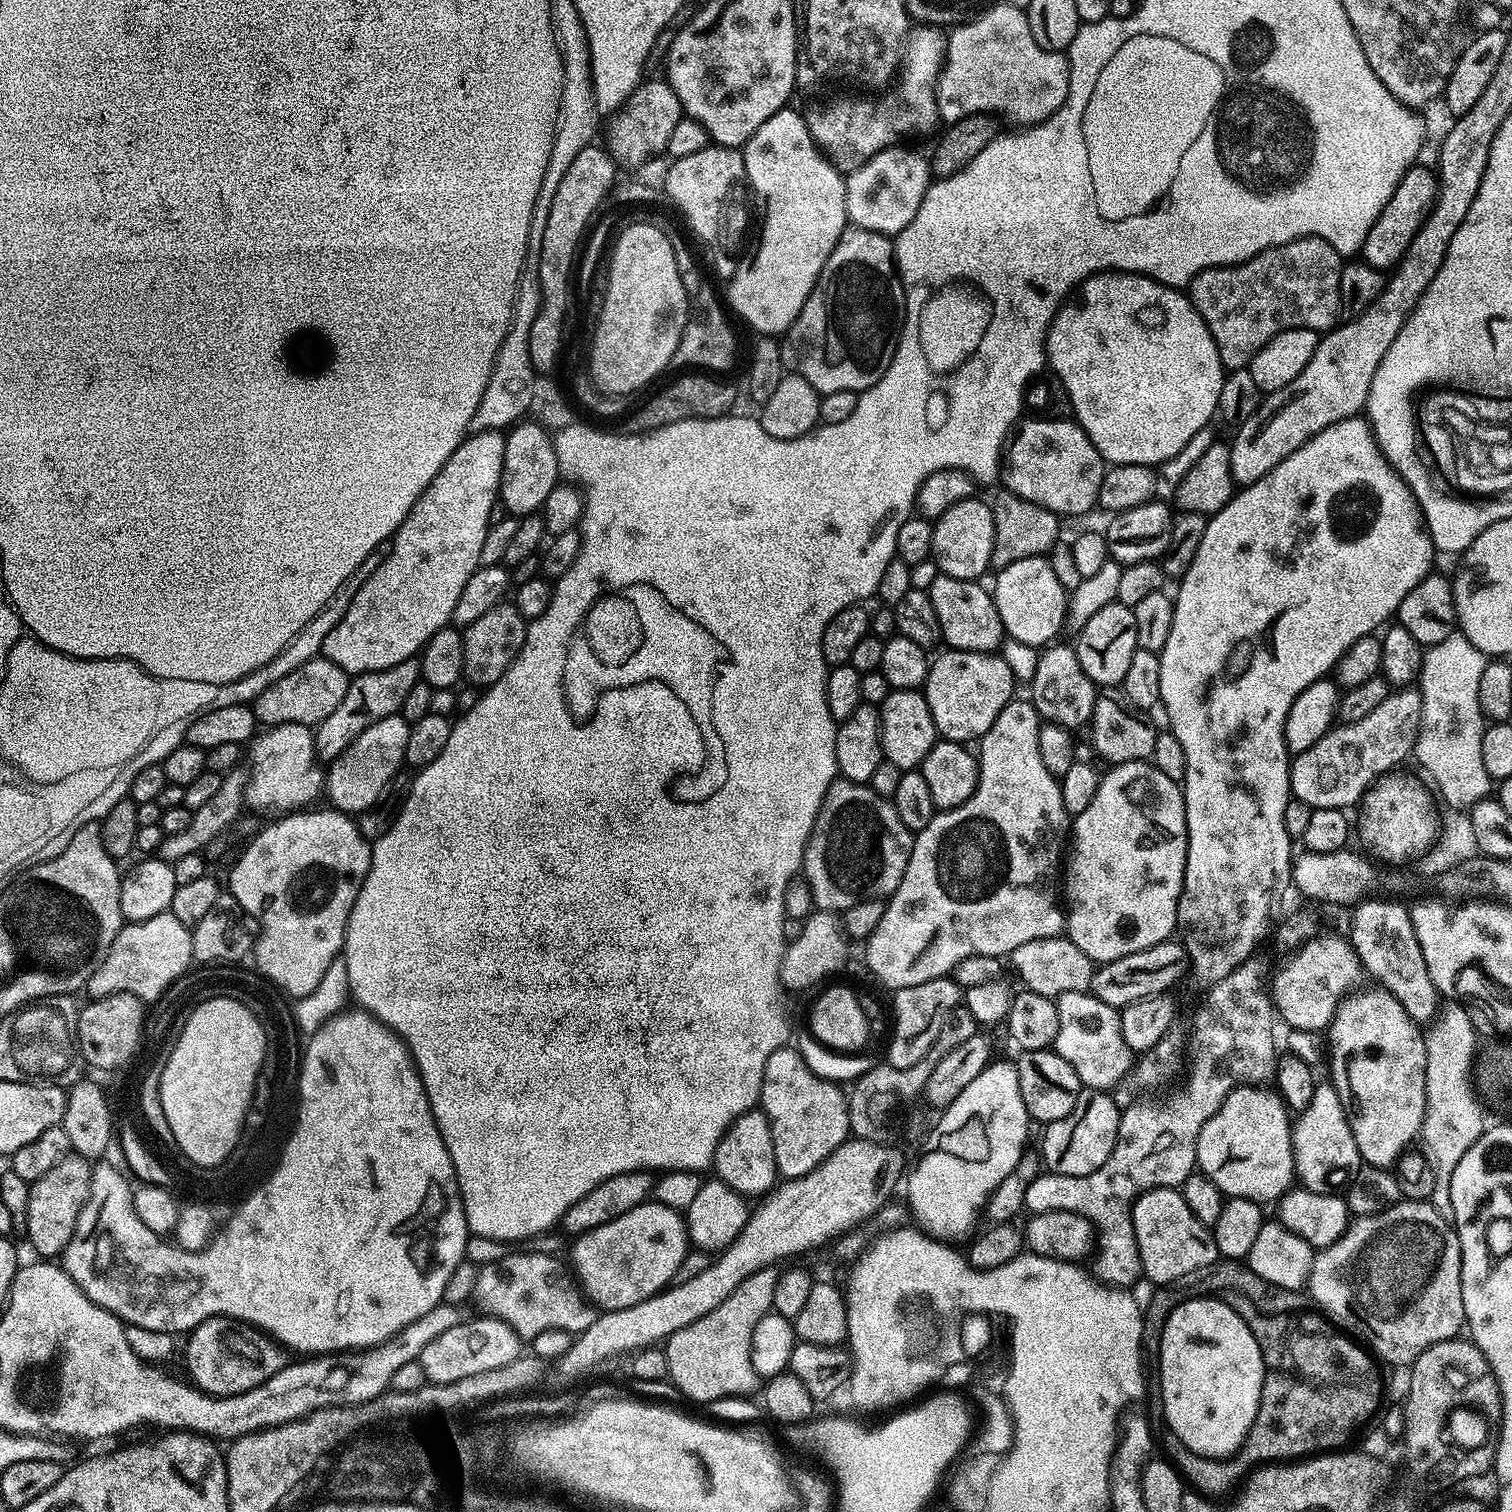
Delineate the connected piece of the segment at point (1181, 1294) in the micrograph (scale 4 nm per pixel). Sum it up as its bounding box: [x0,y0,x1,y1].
[1140,1258,1305,1409]

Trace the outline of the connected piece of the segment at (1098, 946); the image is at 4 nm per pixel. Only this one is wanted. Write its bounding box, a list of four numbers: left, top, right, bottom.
[1062,759,1188,965]

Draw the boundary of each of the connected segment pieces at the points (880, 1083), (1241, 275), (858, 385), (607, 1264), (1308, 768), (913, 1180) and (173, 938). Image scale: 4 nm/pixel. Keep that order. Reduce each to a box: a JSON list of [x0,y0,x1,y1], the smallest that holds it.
[[847,1007,978,1146],[1186,236,1342,370],[781,226,904,394],[570,1200,690,1311],[1288,686,1423,809],[906,1059,1030,1238],[86,911,193,1002]]

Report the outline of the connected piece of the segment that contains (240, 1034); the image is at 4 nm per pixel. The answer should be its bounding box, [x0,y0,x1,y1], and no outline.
[160,996,267,1168]

